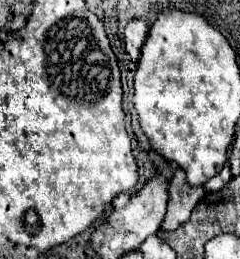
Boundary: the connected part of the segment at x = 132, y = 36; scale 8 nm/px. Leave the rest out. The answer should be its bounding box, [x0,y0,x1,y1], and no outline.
[125,19,147,61]

